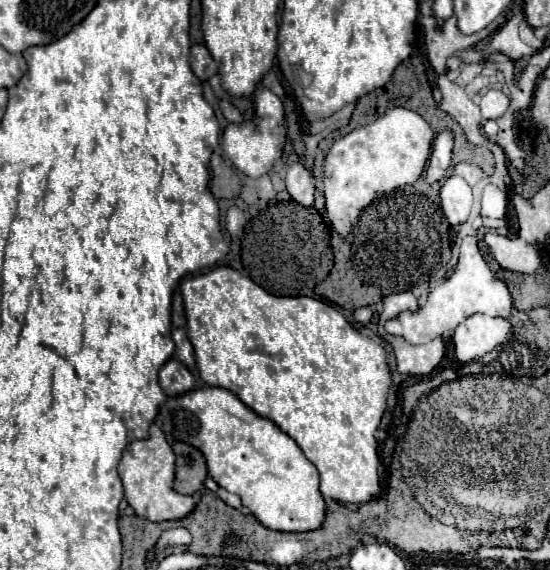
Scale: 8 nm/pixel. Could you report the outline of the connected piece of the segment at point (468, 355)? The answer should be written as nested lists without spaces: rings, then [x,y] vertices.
[[[471,315],[453,333],[455,357],[463,363],[475,361],[485,353],[493,351],[505,341],[511,331],[511,323],[501,317]]]

